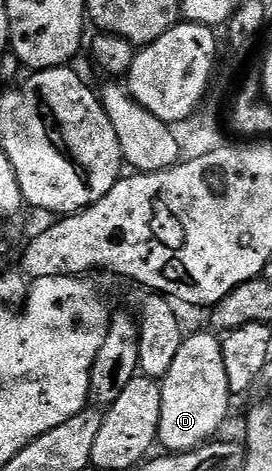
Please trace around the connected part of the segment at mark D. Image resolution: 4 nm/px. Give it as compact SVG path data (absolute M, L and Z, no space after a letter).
M189 334L160 383L162 413L158 417L156 437L165 452L193 451L196 447L204 446L213 437L219 436L216 434L220 426L228 419L228 406L234 399L226 381L222 342L215 334L212 335Z

